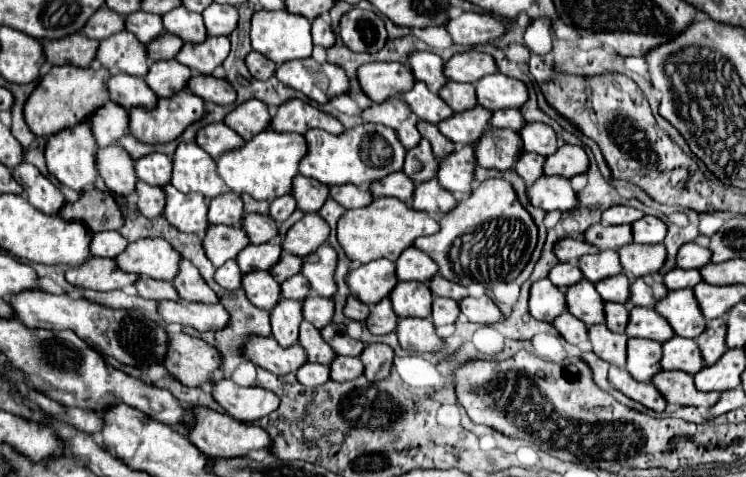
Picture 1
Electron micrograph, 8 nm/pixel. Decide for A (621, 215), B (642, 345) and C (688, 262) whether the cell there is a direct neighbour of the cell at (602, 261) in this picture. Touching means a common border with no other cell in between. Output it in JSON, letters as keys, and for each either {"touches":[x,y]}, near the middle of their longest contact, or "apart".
{"A":"apart","B":"apart","C":"apart"}

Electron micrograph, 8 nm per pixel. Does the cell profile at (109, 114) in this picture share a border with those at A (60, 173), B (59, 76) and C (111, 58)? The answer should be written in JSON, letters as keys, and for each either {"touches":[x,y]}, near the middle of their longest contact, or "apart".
{"A":{"touches":[91,133]},"B":{"touches":[96,108]},"C":"apart"}

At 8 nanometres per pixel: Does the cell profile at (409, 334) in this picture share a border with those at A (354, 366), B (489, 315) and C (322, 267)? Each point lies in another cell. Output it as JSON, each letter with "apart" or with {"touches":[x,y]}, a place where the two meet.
{"A":"apart","B":"apart","C":"apart"}

